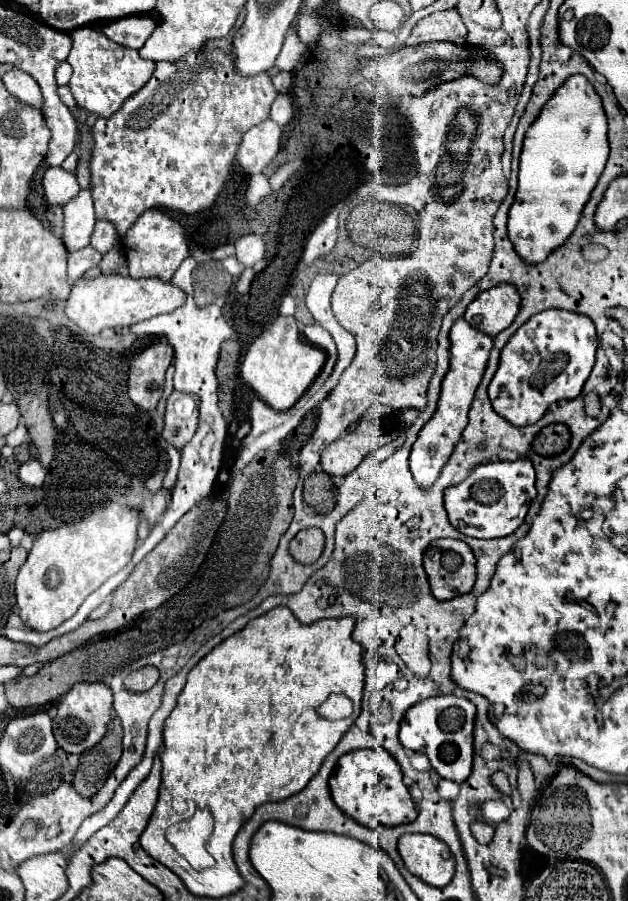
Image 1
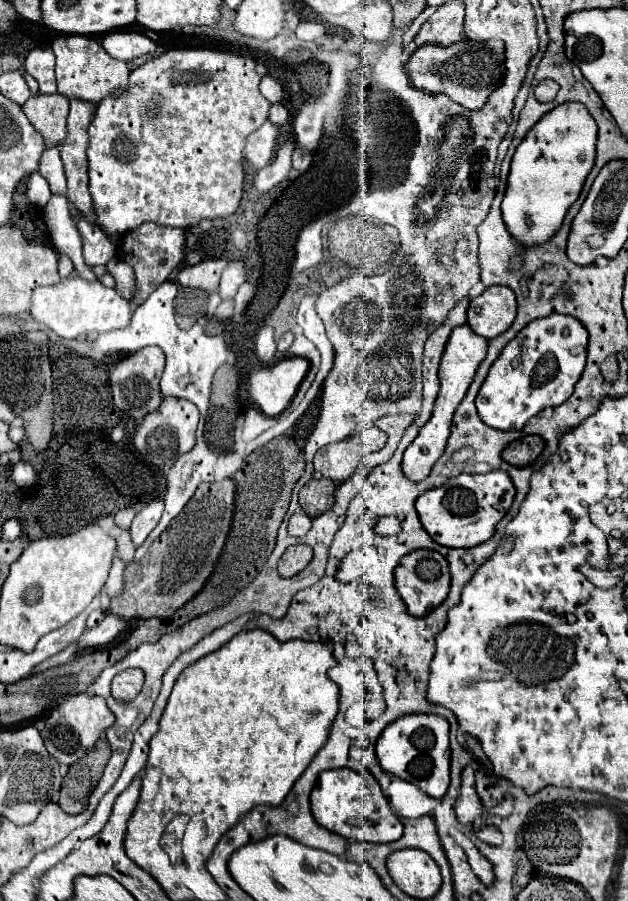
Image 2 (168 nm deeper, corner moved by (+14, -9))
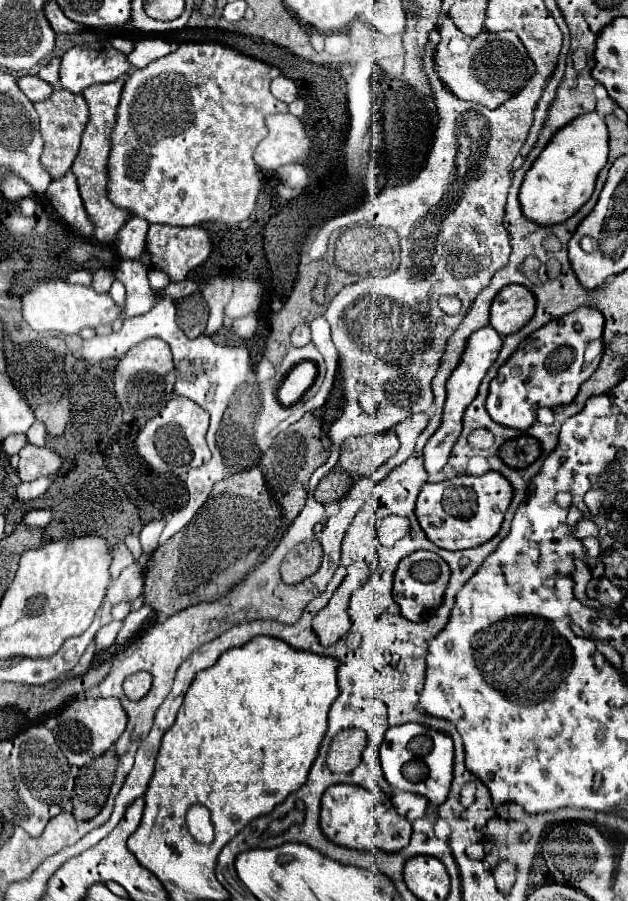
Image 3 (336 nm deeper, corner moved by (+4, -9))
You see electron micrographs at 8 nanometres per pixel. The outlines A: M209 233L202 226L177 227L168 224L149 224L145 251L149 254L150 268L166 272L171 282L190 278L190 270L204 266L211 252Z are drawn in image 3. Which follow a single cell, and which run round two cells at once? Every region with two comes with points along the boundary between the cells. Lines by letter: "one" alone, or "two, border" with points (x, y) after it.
A: one

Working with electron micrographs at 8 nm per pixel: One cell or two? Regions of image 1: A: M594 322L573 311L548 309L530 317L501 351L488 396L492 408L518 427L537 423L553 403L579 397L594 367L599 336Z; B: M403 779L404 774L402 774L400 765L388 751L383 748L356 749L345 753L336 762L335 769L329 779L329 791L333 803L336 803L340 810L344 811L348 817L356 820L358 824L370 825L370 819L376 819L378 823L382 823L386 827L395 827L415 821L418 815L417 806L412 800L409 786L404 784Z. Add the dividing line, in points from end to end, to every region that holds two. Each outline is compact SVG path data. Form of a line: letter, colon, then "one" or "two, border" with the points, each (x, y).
A: one
B: one

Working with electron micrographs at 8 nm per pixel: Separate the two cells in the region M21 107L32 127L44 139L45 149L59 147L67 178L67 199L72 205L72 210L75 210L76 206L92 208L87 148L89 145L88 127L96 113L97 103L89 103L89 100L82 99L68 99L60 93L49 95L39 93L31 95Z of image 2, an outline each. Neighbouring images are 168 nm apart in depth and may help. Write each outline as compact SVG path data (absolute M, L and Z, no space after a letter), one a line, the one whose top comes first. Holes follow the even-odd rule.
M39 93L31 95L21 107L32 127L44 139L45 149L61 146L67 137L67 96Z
M69 99L69 113L67 117L67 137L59 146L62 163L64 164L65 176L67 178L67 199L72 205L80 208L92 208L92 197L89 191L89 162L87 159L87 148L89 145L88 127L90 127L97 103L89 103L89 100Z

